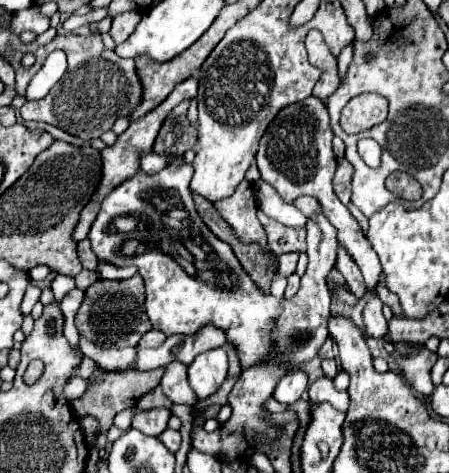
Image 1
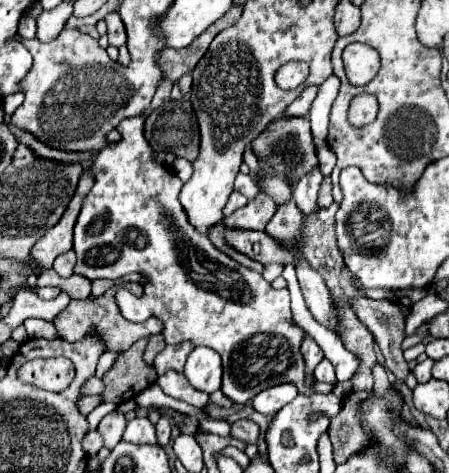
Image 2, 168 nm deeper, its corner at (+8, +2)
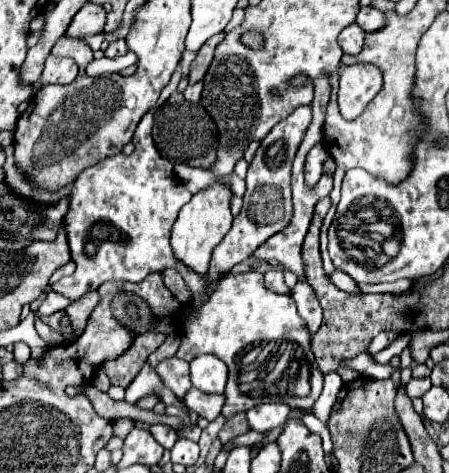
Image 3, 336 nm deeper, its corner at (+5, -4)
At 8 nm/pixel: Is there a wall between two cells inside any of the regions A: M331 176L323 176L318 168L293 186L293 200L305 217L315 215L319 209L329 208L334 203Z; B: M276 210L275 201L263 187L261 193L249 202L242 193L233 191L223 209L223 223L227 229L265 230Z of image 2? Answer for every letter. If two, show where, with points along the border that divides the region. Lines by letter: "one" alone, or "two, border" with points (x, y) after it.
A: two, border (323, 176), (316, 202), (320, 208)
B: two, border (249, 202), (236, 210), (223, 218)

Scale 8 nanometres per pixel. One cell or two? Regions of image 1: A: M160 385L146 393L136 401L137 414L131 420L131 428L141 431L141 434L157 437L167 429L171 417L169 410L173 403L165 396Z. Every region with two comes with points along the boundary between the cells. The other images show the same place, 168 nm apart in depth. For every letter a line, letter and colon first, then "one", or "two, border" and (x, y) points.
A: two, border (168, 409), (161, 406), (138, 411)

